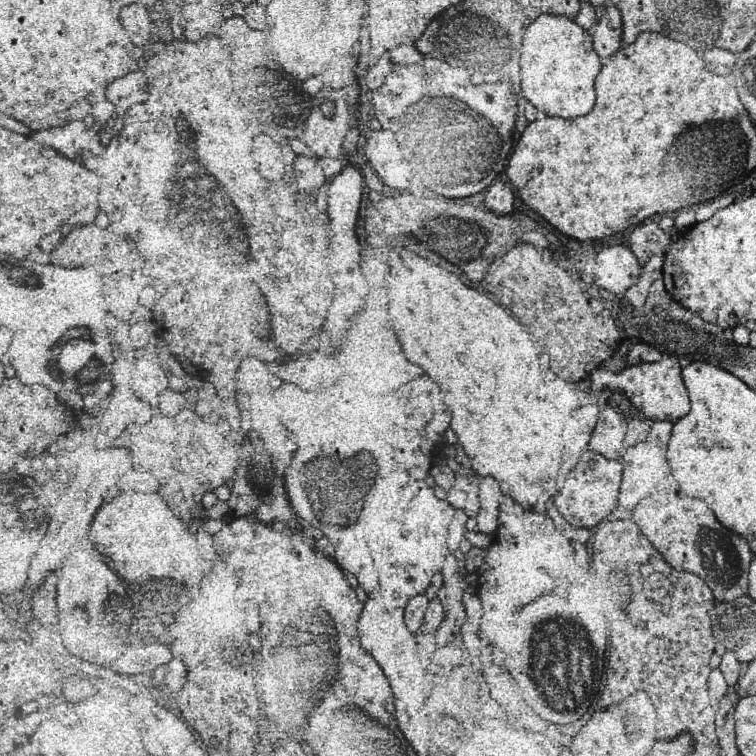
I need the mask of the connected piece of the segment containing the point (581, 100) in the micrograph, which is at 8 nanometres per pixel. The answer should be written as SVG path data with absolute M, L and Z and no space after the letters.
M540 16L524 32L520 50L522 92L546 116L586 116L596 104L594 80L602 66L604 62L596 56L588 32L562 16Z

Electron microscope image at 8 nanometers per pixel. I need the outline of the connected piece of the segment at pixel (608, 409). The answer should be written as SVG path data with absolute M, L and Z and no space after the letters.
M607 402L600 407L598 426L590 436L588 450L606 456L608 460L618 460L624 454L624 438L628 432L628 420L618 406Z

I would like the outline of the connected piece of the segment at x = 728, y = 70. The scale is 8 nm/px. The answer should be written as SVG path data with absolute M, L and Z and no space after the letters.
M710 48L704 52L704 62L706 62L706 68L712 72L712 74L718 74L718 76L730 76L732 74L732 68L738 60L736 54L732 54L730 50L724 50L724 48Z

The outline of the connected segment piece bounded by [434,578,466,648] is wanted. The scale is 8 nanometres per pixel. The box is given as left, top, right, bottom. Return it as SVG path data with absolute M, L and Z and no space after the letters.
M454 578L446 588L444 588L444 618L438 630L434 632L434 644L436 648L446 646L454 634L460 630L464 622L464 606L462 606L462 592L466 584L462 578Z

